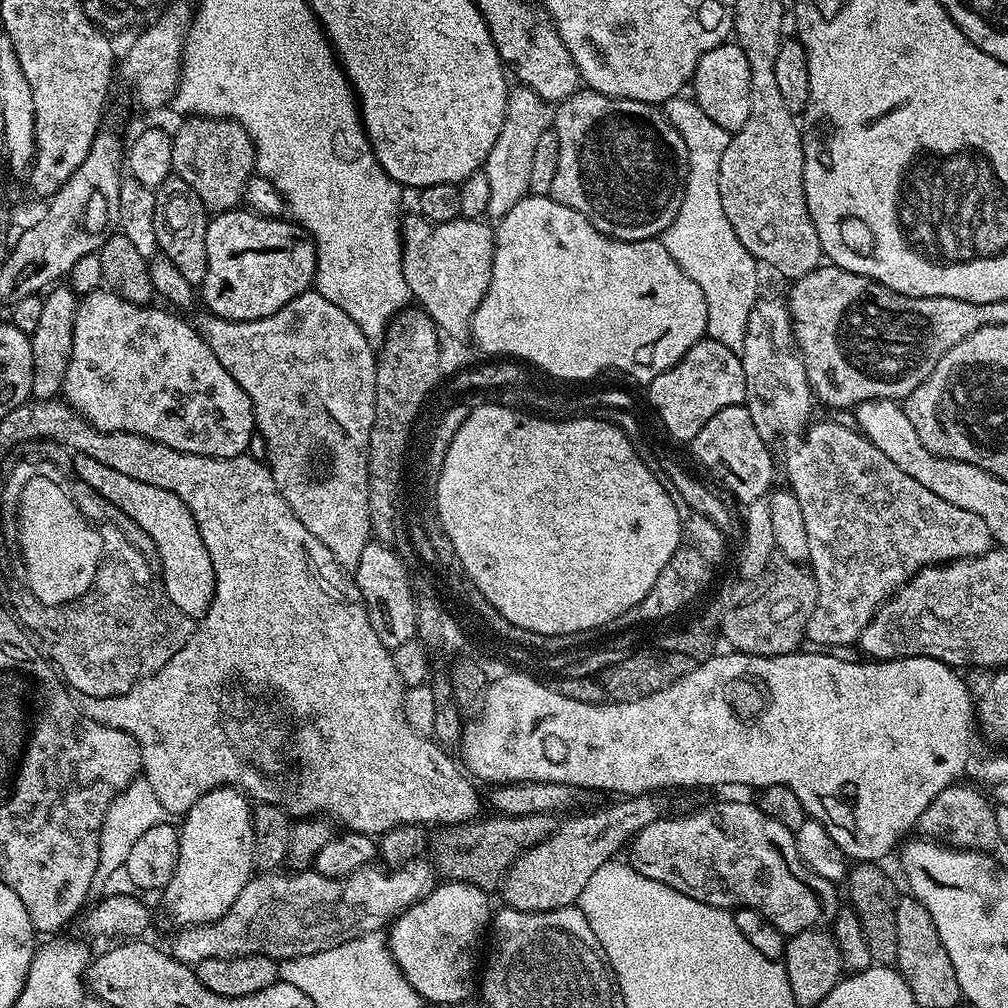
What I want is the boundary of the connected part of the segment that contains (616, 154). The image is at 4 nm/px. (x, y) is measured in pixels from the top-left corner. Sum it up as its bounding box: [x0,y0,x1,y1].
[550,90,688,240]

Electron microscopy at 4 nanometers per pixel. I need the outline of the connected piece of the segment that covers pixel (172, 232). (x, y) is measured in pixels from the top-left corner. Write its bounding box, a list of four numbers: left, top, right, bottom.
[154,174,210,286]

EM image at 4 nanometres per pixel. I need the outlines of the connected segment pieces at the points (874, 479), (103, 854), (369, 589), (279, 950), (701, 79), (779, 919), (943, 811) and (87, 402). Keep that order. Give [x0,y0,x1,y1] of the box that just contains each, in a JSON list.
[[782,420,994,649],[90,778,170,898],[354,542,416,648],[170,824,438,966],[690,42,752,134],[626,800,838,937],[919,782,1001,853],[62,290,256,460]]

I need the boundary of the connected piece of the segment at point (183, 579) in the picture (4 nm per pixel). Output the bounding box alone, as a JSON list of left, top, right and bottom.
[73,453,216,619]

